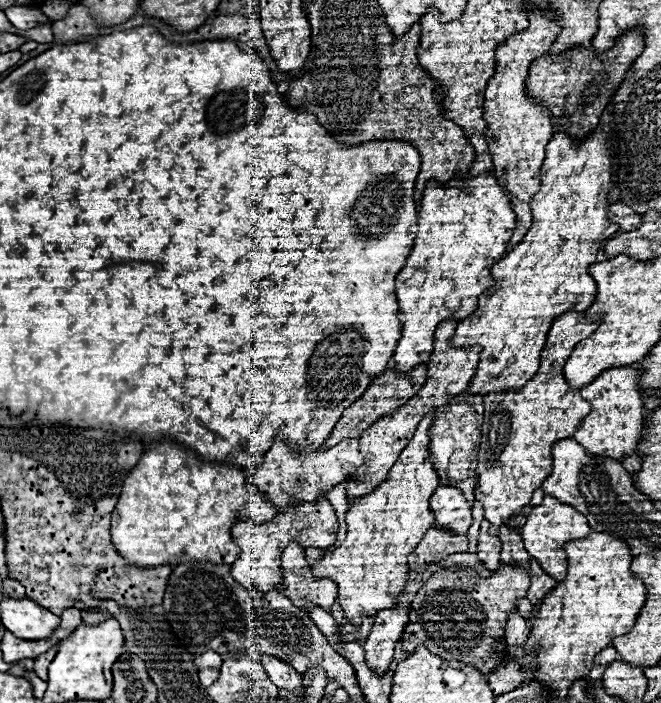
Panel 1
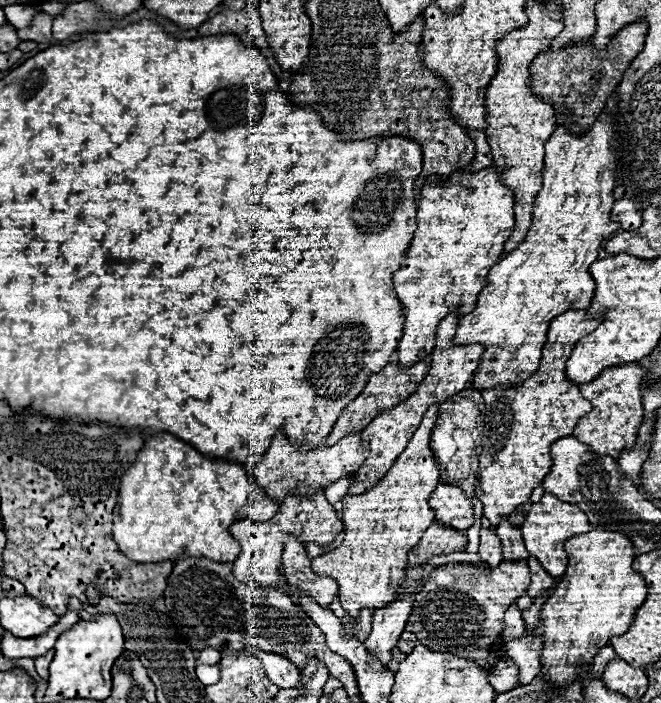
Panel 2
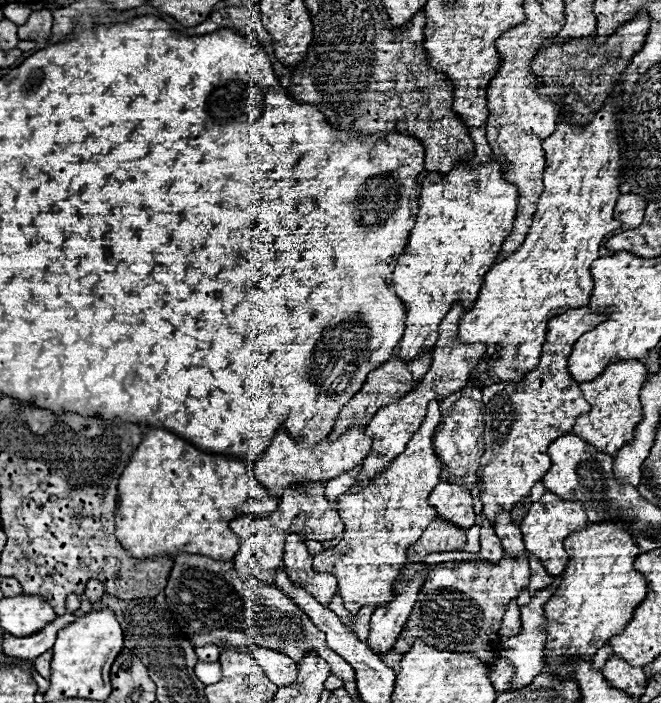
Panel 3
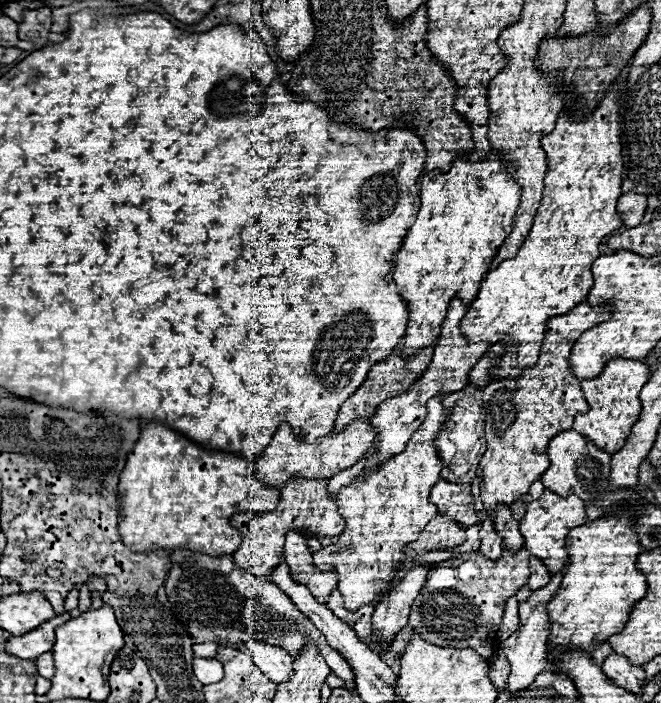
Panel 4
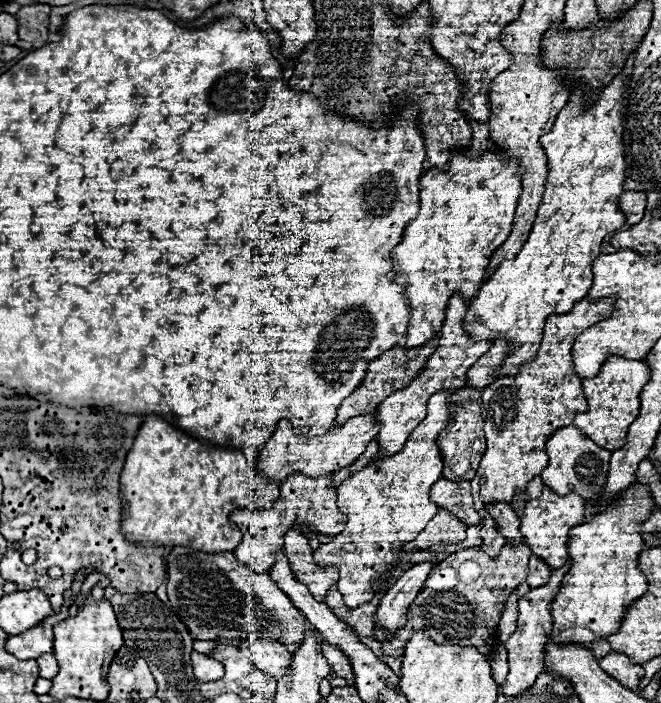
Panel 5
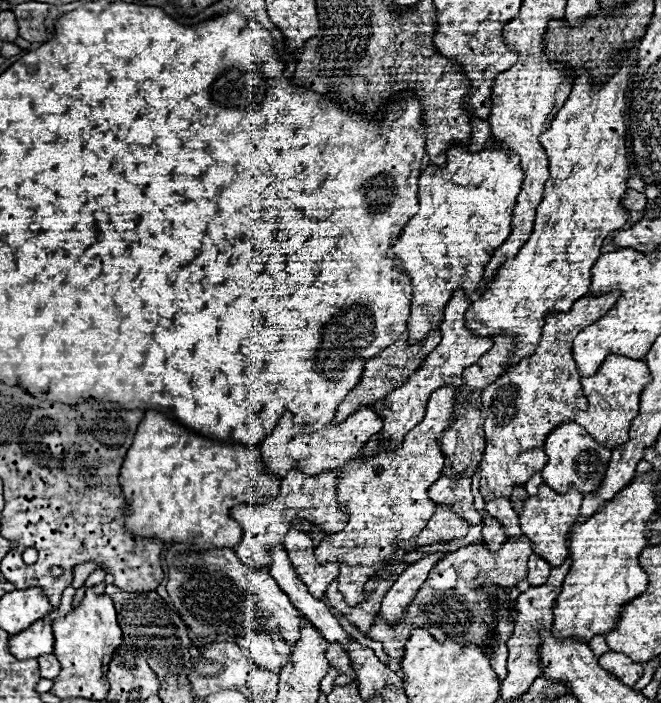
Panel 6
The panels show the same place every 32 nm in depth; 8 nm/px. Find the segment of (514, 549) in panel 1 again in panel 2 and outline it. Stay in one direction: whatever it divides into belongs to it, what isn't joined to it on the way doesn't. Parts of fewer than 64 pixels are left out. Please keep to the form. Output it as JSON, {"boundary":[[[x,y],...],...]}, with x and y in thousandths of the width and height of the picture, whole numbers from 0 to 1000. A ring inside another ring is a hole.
{"boundary":[[[759,737],[750,760],[759,768],[759,794],[762,797],[799,797],[802,794],[802,788],[793,780],[787,754],[778,751],[778,748],[772,748],[766,737]]]}

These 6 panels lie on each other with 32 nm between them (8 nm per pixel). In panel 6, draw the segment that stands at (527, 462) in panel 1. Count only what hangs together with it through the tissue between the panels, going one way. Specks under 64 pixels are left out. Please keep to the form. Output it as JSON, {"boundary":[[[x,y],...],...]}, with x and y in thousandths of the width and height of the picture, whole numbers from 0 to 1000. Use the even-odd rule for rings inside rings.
{"boundary":[[[923,415],[905,424],[887,418],[871,427],[856,447],[829,447],[820,467],[820,484],[808,506],[793,509],[775,529],[759,532],[747,546],[729,558],[729,578],[735,583],[732,615],[735,640],[726,657],[726,703],[729,706],[775,706],[778,694],[793,694],[796,686],[823,666],[829,649],[823,629],[841,603],[865,597],[868,583],[890,580],[884,558],[877,552],[877,532],[865,512],[865,484],[890,461],[899,461],[926,441],[935,415]]]}

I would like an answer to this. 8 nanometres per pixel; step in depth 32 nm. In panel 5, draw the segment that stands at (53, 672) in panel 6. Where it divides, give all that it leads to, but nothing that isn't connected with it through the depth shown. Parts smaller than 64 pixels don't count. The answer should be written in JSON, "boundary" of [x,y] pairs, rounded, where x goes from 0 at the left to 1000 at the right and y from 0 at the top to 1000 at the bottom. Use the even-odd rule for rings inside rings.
{"boundary":[[[64,930],[54,942],[57,942],[57,950],[61,950],[61,962],[64,962],[64,964],[79,967],[79,964],[85,962],[88,947],[85,947],[85,939],[82,939],[79,930]]]}

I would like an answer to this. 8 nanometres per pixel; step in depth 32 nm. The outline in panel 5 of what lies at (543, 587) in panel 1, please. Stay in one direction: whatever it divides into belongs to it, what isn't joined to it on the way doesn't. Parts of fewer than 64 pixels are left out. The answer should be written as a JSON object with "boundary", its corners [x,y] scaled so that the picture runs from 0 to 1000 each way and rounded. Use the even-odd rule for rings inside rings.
{"boundary":[[[802,791],[802,817],[796,822],[799,834],[802,836],[817,836],[829,828],[829,819],[832,819],[832,808],[823,802],[823,797],[817,797],[814,791]]]}

